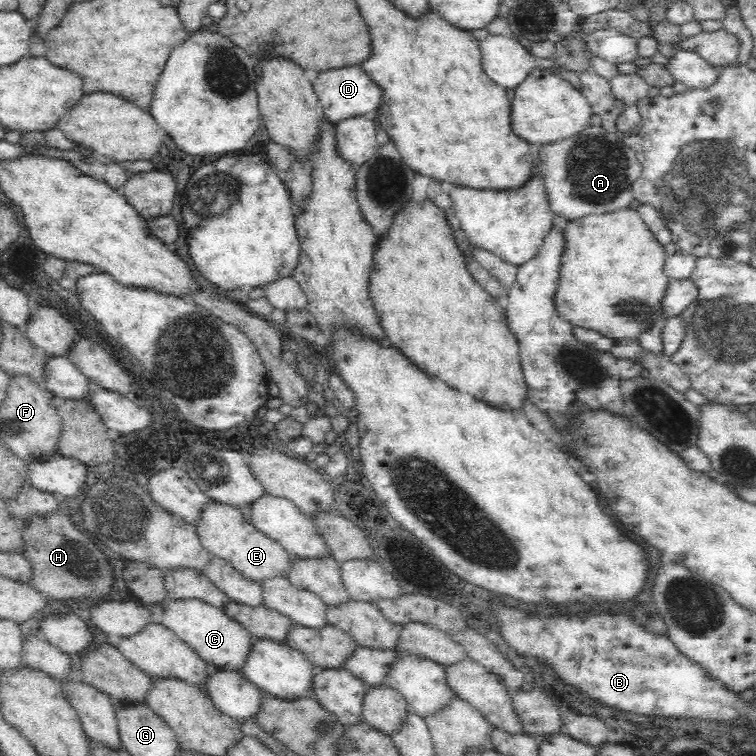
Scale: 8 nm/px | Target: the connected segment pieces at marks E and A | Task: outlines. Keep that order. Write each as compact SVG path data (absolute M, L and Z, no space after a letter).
M209 500L204 506L195 527L202 546L211 554L222 557L248 579L261 581L274 575L286 576L289 554L272 537L260 532L251 521L244 518L241 507Z
M589 125L582 132L556 142L542 143L536 156L537 176L541 178L552 212L563 220L573 221L587 214L604 214L628 207L634 200L633 184L642 174L642 163L622 139L604 127Z

